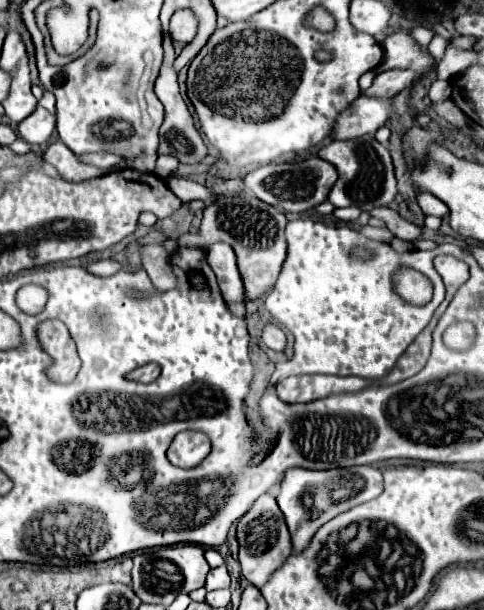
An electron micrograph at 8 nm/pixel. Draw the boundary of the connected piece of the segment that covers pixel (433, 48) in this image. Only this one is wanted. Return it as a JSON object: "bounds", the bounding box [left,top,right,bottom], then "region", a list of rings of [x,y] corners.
{"bounds":[429,35,447,61],"region":[[[435,35],[435,37],[431,39],[431,43],[429,43],[429,51],[431,51],[431,55],[433,55],[437,61],[443,57],[445,45],[447,45],[447,39],[441,37],[441,35]]]}

